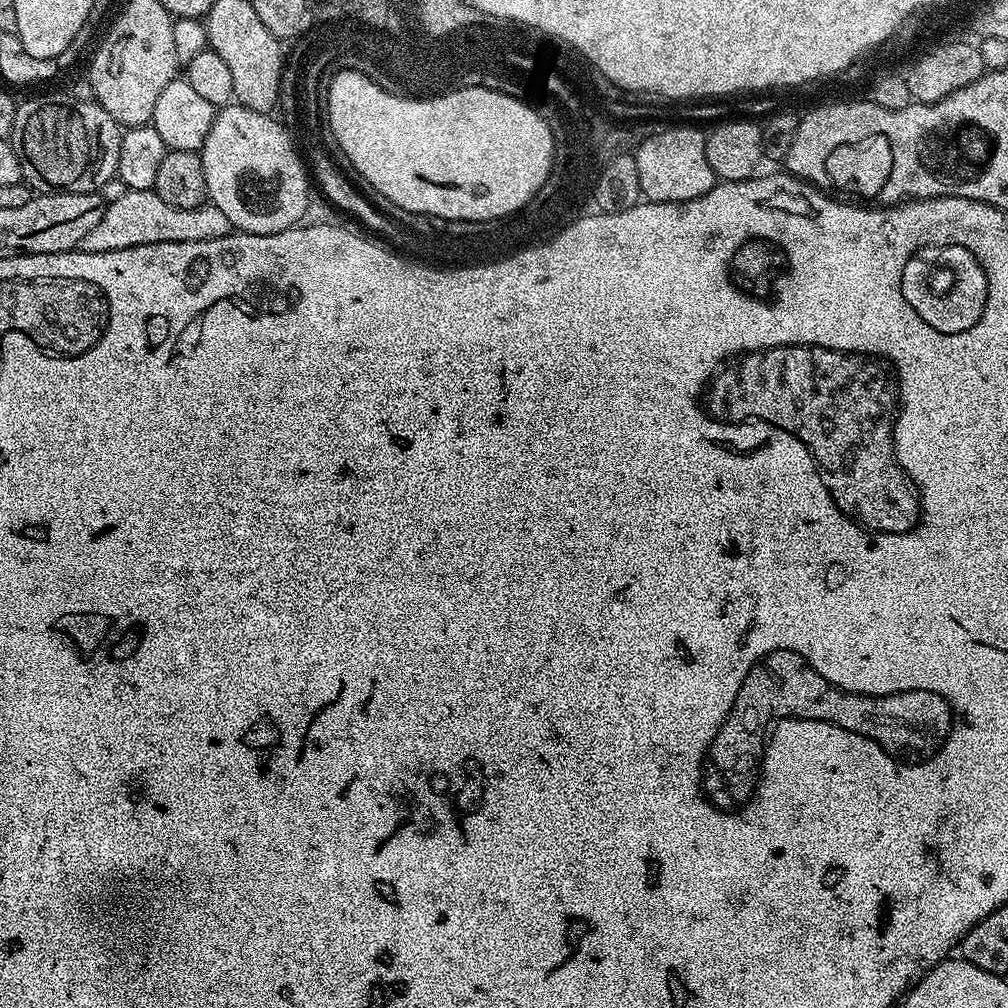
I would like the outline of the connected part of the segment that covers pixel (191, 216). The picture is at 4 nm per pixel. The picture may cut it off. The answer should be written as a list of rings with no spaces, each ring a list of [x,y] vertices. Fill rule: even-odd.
[[[156,191],[127,192],[118,202],[107,202],[98,226],[82,238],[81,252],[113,252],[130,250],[134,246],[161,244],[162,242],[202,242],[229,235],[233,231],[230,218],[210,202],[194,210],[178,210],[170,202],[162,202]]]

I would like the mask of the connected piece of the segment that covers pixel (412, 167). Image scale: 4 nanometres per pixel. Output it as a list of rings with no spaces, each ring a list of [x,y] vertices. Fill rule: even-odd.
[[[339,71],[328,84],[327,93],[328,126],[332,131],[331,139],[342,151],[348,152],[356,160],[356,173],[359,178],[373,184],[375,189],[400,207],[418,210],[422,215],[436,216],[446,220],[498,220],[502,216],[511,216],[517,212],[543,186],[551,173],[552,161],[555,158],[555,142],[552,140],[550,126],[531,109],[530,106],[510,97],[506,93],[486,88],[462,88],[456,92],[445,91],[443,95],[429,95],[427,98],[413,98],[387,92],[371,77],[357,71]]]

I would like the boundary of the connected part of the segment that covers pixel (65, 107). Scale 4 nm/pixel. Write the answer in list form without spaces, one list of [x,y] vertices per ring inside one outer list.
[[[40,96],[37,100],[21,99],[17,103],[10,139],[22,166],[23,183],[33,193],[47,194],[99,192],[101,186],[116,176],[121,135],[121,125],[106,114],[101,104]]]

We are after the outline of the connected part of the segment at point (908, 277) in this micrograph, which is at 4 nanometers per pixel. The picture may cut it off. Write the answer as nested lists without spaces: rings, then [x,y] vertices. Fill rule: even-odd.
[[[958,242],[950,244],[943,245],[940,250],[940,258],[952,274],[952,282],[955,285],[947,292],[947,300],[933,300],[936,296],[934,288],[920,288],[918,292],[914,292],[914,266],[910,266],[908,274],[903,274],[900,285],[903,296],[924,322],[933,326],[939,333],[958,334],[972,329],[980,321],[988,297],[988,283],[985,271],[982,270],[981,263],[974,257],[973,252]],[[956,297],[958,300],[955,300]]]

